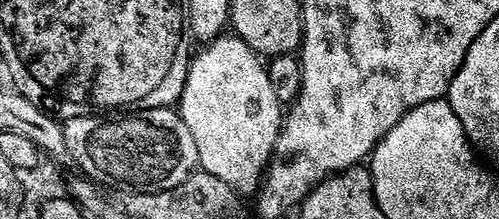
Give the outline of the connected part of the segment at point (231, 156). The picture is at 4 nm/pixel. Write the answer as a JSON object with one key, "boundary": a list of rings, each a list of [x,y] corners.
{"boundary":[[[221,36],[207,43],[201,50],[204,51],[196,59],[191,59],[188,67],[188,79],[178,103],[178,113],[186,128],[190,128],[190,136],[194,136],[200,161],[199,169],[210,176],[218,176],[218,180],[230,184],[241,195],[255,195],[262,185],[280,135],[282,104],[278,96],[274,96],[274,88],[270,85],[261,55],[255,54],[241,38]]]}

